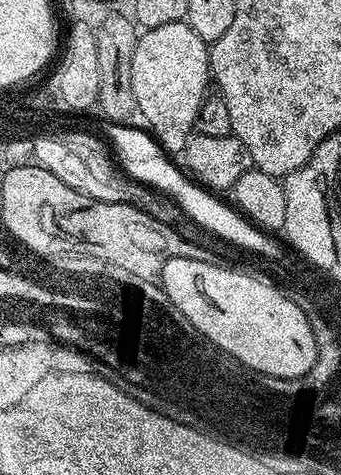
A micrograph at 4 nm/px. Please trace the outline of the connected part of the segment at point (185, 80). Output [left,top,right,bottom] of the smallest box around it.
[131,20,211,153]

